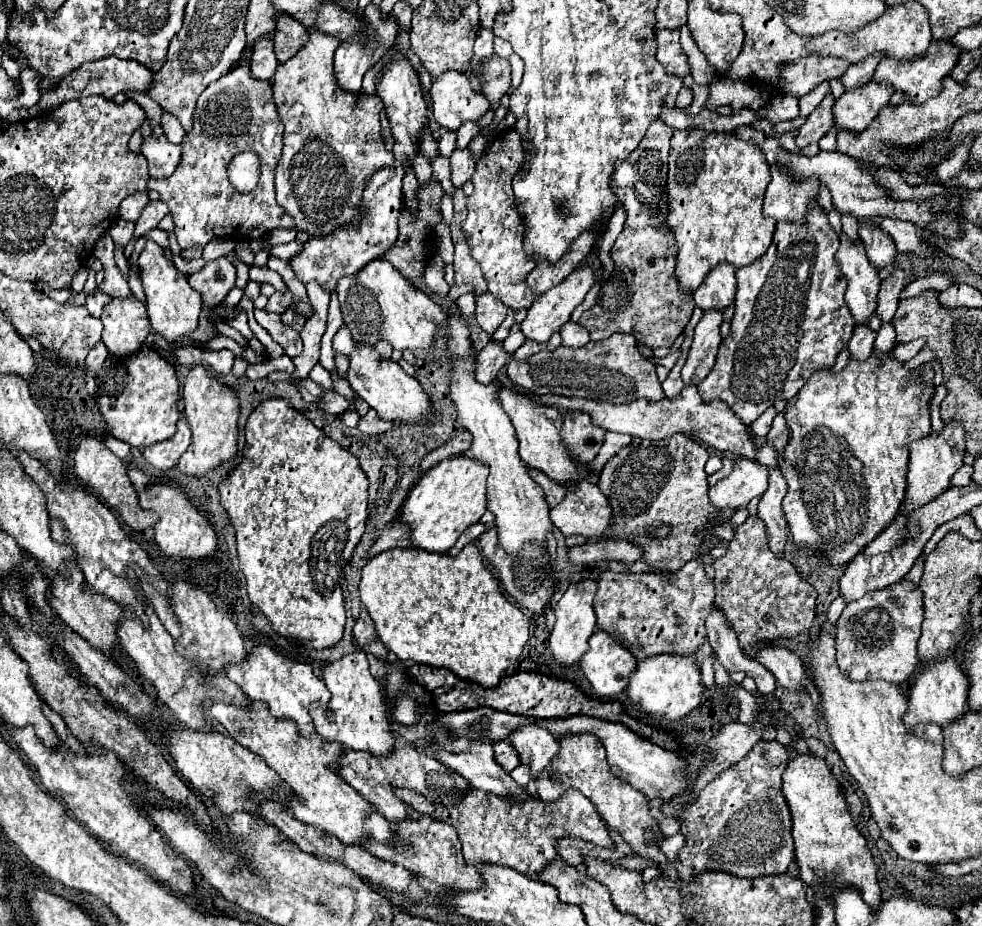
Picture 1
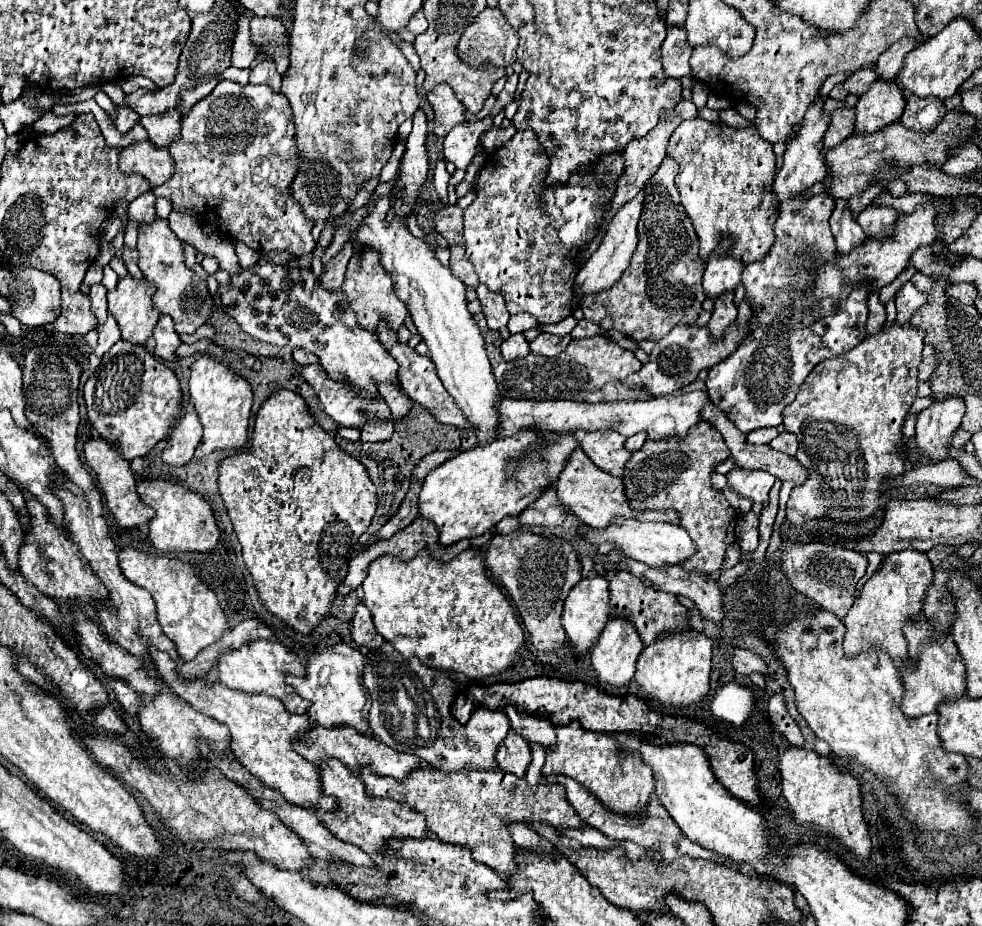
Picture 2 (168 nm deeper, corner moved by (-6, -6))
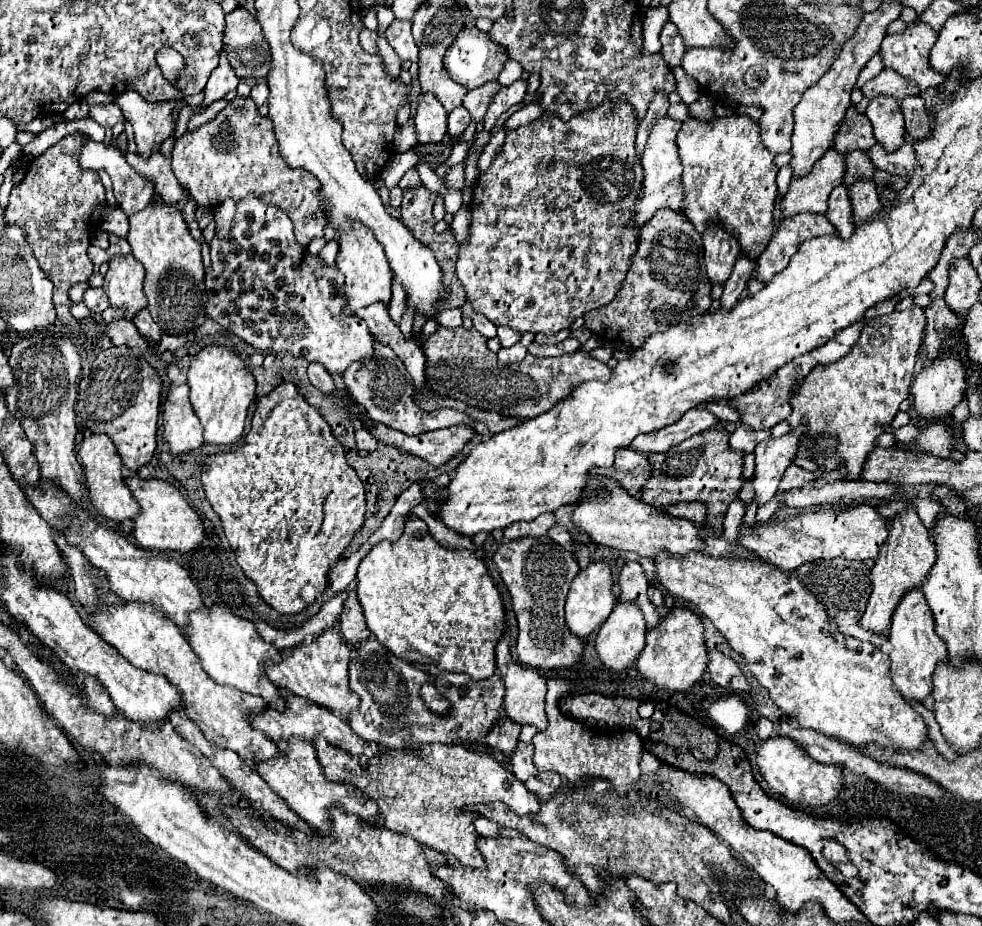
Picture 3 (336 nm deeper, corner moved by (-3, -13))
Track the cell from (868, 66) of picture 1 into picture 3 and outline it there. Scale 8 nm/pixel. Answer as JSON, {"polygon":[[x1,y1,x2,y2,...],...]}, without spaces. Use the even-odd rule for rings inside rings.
{"polygon":[[915,21,915,23,909,23,905,27,905,31,901,33,893,33,893,35,887,35,881,43,881,55,883,55,883,65,885,67,893,67,899,75,915,81,919,85,921,91,929,89,929,87,935,87,939,83,945,81,945,75,937,75,937,71,933,71,929,67,929,51,931,47,935,45,937,41,937,33,927,25,927,23,921,23,921,21]]}

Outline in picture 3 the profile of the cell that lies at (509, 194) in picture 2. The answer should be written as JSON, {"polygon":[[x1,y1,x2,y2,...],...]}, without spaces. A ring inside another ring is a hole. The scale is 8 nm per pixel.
{"polygon":[[625,99,619,101,605,101,603,105,597,105,593,109,583,111,581,115,573,115,569,121,561,121,557,115,543,115,529,125,521,125,517,129,507,131,507,137,497,151,491,167,479,175,473,187,473,223,471,223,471,237,469,243,459,247,459,261,457,261,457,279,461,281,465,289,465,297,471,303,475,313,485,315,495,325,511,327,519,333,531,331,531,333,545,333,555,335,561,329,571,327,571,323,585,315,591,309,597,309,601,305,607,305,613,301,613,297,619,293,623,279,631,267,631,257,637,251,641,229,633,227,633,207,635,201,641,195,641,183,643,183,643,167,641,167,641,155,635,151,635,137,637,137,637,115]]}

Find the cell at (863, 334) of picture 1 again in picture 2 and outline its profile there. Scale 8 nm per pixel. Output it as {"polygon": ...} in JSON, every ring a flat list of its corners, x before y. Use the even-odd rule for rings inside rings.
{"polygon":[[872,294,868,300,868,322,866,322,866,334,876,334,878,330,882,330,882,324,886,320,886,308,884,304,878,300,878,294]]}

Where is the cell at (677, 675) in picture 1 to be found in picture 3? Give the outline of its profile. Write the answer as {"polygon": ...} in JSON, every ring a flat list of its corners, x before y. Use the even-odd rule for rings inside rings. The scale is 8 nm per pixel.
{"polygon":[[673,607,655,629,647,631,647,645,637,659,639,673,653,685,669,691,689,691,705,673,707,649,701,619,687,607]]}

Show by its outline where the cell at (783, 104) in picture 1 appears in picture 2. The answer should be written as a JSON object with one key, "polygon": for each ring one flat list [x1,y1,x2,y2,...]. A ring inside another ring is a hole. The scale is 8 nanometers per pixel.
{"polygon":[[726,108,720,112,720,122,732,126,732,128,746,128,747,126,755,127,754,121,746,120,742,118,734,108]]}

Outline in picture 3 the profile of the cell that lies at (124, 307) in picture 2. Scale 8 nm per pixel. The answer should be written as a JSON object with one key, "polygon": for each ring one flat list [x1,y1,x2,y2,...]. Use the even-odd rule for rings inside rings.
{"polygon":[[131,255,111,257,109,271,105,275,103,291,107,293,111,307,123,307,127,319,131,321,139,309,147,307,147,297,143,293,145,271]]}

